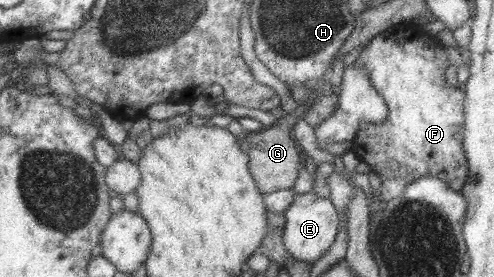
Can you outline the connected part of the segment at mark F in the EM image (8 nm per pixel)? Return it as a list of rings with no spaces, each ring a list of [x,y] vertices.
[[[389,29],[371,40],[371,45],[363,49],[353,64],[362,65],[366,69],[372,85],[387,104],[387,119],[383,119],[381,123],[361,121],[355,137],[355,145],[363,149],[359,151],[359,157],[381,178],[378,199],[387,203],[403,196],[405,186],[421,176],[442,179],[453,191],[460,191],[469,171],[463,146],[466,95],[462,89],[458,90],[446,82],[445,69],[451,65],[447,46],[438,40],[434,43],[415,43],[414,38],[399,39],[397,35],[393,37],[393,29]]]

